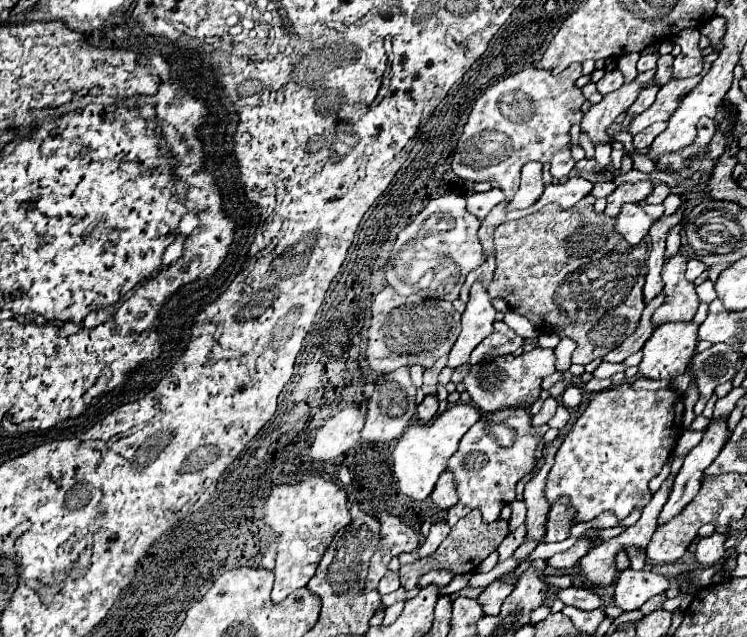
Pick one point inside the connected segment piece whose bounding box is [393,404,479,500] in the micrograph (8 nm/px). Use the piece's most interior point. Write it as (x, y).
(420, 456)

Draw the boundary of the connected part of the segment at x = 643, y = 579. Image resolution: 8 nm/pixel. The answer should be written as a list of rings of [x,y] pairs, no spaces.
[[[627,568],[617,574],[617,580],[613,586],[615,586],[613,602],[621,610],[637,610],[651,596],[665,592],[669,586],[669,580],[665,580],[655,572],[647,572],[647,570],[635,572]]]

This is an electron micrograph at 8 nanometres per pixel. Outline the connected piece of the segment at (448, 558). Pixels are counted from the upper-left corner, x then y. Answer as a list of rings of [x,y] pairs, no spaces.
[[[471,510],[471,514],[463,516],[463,518],[451,528],[449,536],[441,542],[439,550],[435,550],[435,554],[431,554],[431,558],[421,558],[421,560],[417,560],[417,562],[413,562],[413,564],[401,566],[401,570],[399,570],[401,586],[405,586],[407,590],[415,588],[417,582],[419,582],[419,578],[421,578],[423,574],[427,574],[429,570],[449,570],[449,572],[453,572],[453,574],[473,572],[473,570],[477,570],[477,566],[479,566],[493,550],[497,550],[497,546],[501,544],[501,540],[503,540],[507,534],[509,534],[509,530],[507,530],[507,520],[495,520],[495,522],[491,522],[491,524],[485,524],[485,522],[481,520],[479,510]]]

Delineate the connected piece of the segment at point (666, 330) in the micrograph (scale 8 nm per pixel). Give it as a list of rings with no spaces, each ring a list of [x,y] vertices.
[[[675,322],[657,326],[643,346],[639,376],[651,380],[675,380],[685,372],[697,346],[697,326]]]

